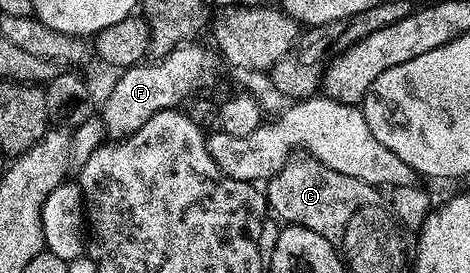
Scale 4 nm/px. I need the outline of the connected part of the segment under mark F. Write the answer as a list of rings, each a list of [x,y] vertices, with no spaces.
[[[199,44],[178,45],[169,55],[134,65],[132,69],[124,69],[116,76],[119,78],[101,110],[108,138],[128,137],[133,131],[145,127],[145,123],[149,123],[153,115],[182,106],[188,99],[194,98],[202,90],[199,88],[203,84],[214,79],[216,50],[206,49]]]

